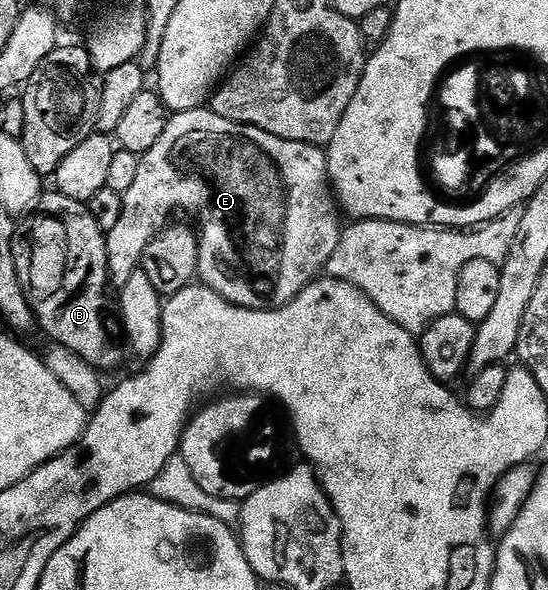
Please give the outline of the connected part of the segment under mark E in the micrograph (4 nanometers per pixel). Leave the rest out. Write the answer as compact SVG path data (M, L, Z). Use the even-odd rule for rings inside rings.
M210 109L198 111L176 111L170 116L165 125L165 133L157 140L157 145L141 156L137 165L137 177L133 186L123 196L121 218L112 231L106 232L107 237L107 277L110 286L122 289L125 281L133 277L133 273L140 270L139 262L143 256L145 245L153 241L163 228L172 222L175 211L184 211L195 218L194 226L197 228L199 240L199 269L197 279L202 286L208 287L233 305L253 309L254 311L275 311L284 307L301 294L309 284L324 274L329 257L333 257L333 249L337 249L337 241L341 230L341 211L337 206L335 192L331 189L331 179L327 175L327 152L322 146L301 141L285 141L281 137L273 137L273 133L265 133L265 129L257 129L249 125L241 125L233 121L225 121L225 117L217 117Z

